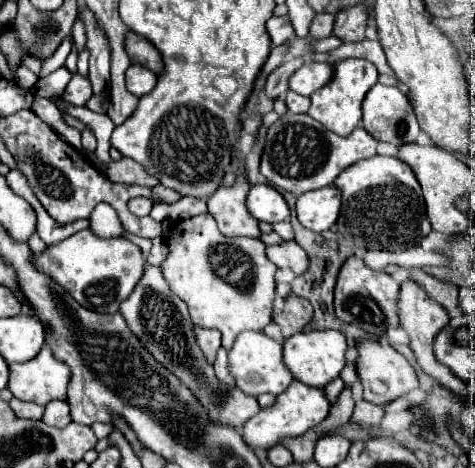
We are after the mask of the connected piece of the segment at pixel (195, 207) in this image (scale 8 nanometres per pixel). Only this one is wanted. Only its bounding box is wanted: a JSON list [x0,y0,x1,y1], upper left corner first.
[151,196,207,222]

